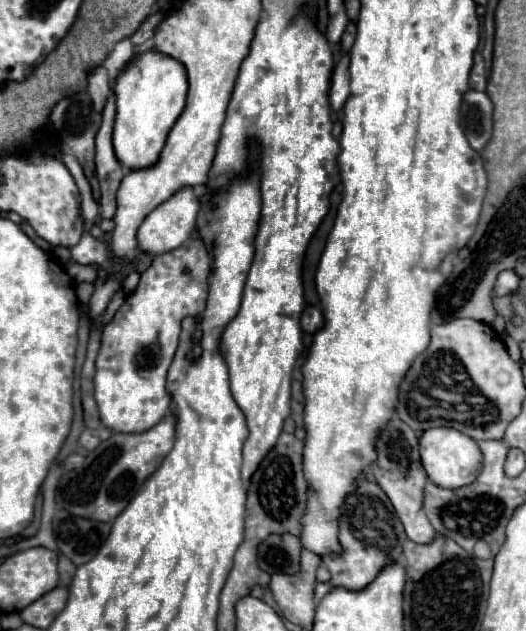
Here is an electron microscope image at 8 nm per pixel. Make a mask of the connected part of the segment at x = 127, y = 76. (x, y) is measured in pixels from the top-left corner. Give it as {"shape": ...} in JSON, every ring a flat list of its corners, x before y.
{"shape":[[155,51,137,53,115,81,117,117,113,131,115,155,127,169,145,169,159,161,167,135,185,107,187,75,179,61]]}

